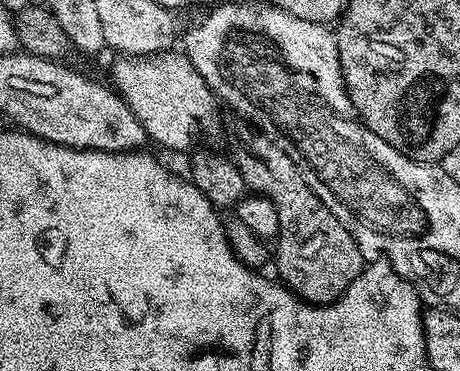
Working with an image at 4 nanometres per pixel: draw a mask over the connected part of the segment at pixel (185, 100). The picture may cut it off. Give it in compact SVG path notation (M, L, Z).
M165 51L159 55L146 58L129 57L120 55L112 65L112 81L120 98L130 107L134 119L142 123L146 135L153 142L157 141L164 149L188 149L196 141L196 136L201 133L204 137L216 137L220 133L220 113L216 110L218 98L213 93L206 79L198 75L194 63L190 63L188 56L182 51Z

